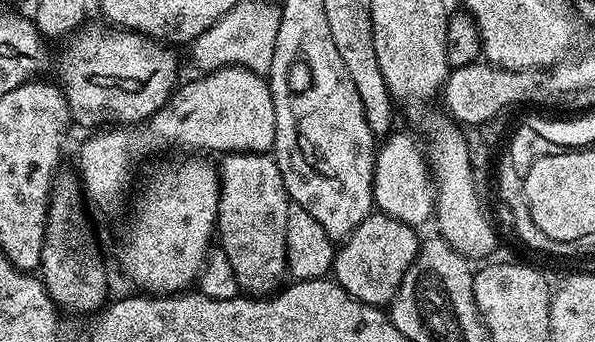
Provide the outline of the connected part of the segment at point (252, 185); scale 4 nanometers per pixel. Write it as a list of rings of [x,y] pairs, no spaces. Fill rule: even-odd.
[[[225,152],[218,161],[220,203],[216,216],[218,245],[230,263],[237,286],[249,296],[273,294],[288,273],[290,195],[271,152]]]

